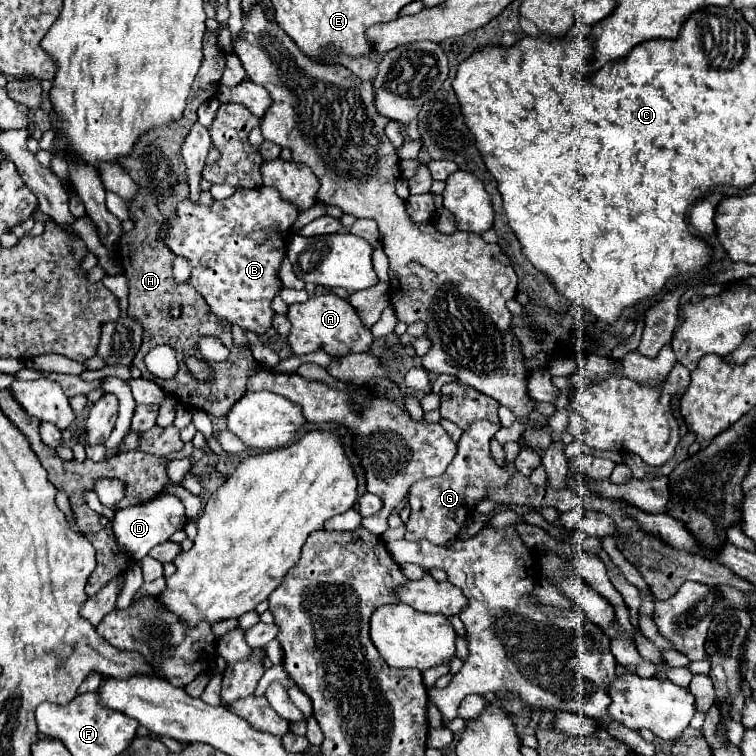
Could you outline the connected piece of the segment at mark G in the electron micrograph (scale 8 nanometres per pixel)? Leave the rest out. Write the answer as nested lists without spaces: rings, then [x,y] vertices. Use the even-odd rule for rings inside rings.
[[[473,422],[465,432],[463,436],[459,438],[457,446],[457,456],[453,458],[453,462],[449,464],[449,468],[437,476],[437,478],[423,478],[419,482],[415,482],[411,486],[411,492],[409,492],[409,498],[411,498],[411,518],[409,522],[405,524],[405,540],[429,540],[433,544],[447,544],[451,540],[457,538],[459,530],[463,528],[465,524],[465,518],[469,517],[479,502],[483,502],[487,496],[489,496],[489,488],[505,488],[511,480],[511,472],[507,468],[501,468],[495,464],[495,460],[491,458],[489,454],[489,440],[495,436],[495,432],[501,428],[501,424],[491,424],[491,422]]]

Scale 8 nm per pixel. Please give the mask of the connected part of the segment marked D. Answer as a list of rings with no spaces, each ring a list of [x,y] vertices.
[[[161,494],[159,498],[155,498],[155,502],[145,502],[145,504],[119,510],[113,522],[113,530],[115,530],[117,542],[123,548],[127,548],[127,554],[133,556],[133,560],[141,560],[143,556],[147,556],[147,552],[153,546],[167,542],[171,534],[181,530],[185,524],[187,524],[187,516],[185,516],[183,502],[173,494]]]

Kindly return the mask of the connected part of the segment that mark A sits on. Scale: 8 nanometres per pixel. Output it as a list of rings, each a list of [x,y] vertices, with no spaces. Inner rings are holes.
[[[337,294],[327,296],[309,296],[303,304],[291,304],[287,318],[291,322],[291,330],[287,336],[287,346],[291,348],[291,354],[303,356],[315,350],[325,350],[329,356],[345,356],[349,352],[367,352],[373,344],[373,336],[369,328],[365,328],[359,322],[359,316],[355,308],[341,300]]]

